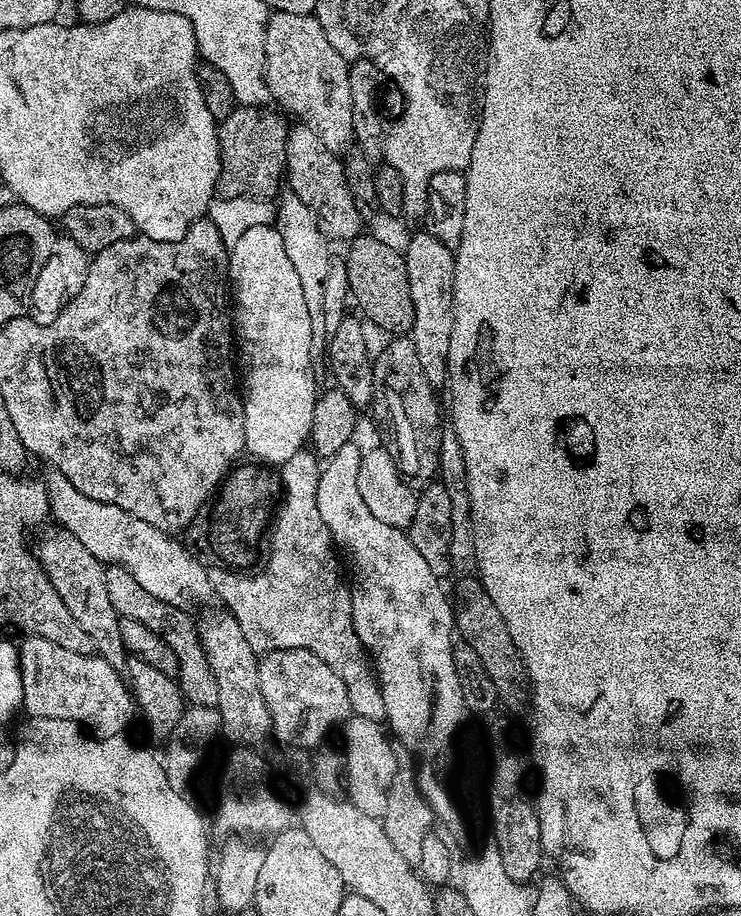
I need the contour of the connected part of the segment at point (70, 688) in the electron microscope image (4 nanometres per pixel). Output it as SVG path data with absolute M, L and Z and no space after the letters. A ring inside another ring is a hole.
M25 635L19 641L20 673L22 674L23 711L32 718L62 718L72 720L75 724L91 730L97 737L119 736L127 733L128 723L134 716L134 701L125 677L95 654L74 654L46 638Z

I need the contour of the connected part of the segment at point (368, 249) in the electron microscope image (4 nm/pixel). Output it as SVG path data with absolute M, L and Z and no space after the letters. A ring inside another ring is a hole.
M367 234L357 236L347 248L344 272L348 275L348 288L352 291L353 298L360 303L359 311L365 317L368 315L382 331L392 332L388 334L407 333L414 322L414 302L410 298L410 278L406 278L403 251Z

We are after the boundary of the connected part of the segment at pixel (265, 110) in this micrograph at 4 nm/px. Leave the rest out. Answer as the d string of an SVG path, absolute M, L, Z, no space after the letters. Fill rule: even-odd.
M237 106L226 119L219 121L220 173L216 183L217 197L226 200L243 196L272 198L281 191L286 176L284 163L290 124L279 111L271 112L270 109L268 106Z

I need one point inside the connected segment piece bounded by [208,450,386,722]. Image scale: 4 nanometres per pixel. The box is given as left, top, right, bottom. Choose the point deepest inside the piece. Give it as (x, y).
(300, 601)

